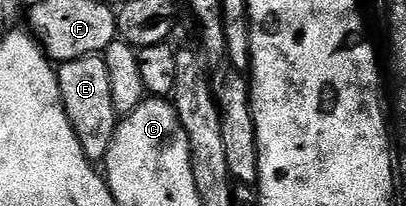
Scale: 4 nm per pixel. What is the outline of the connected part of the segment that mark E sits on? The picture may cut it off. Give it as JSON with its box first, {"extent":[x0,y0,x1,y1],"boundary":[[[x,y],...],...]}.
{"extent":[56,55,119,161],"boundary":[[[88,55],[75,61],[67,61],[56,68],[61,100],[67,117],[83,145],[83,153],[91,161],[104,160],[111,141],[117,132],[119,116],[111,101],[111,77],[107,77],[107,65],[101,55]]]}

